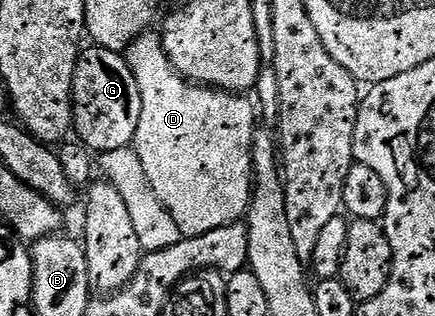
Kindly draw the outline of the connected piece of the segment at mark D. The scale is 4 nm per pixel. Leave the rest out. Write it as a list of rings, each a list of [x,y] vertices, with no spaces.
[[[148,30],[137,36],[123,55],[131,74],[135,74],[143,102],[132,147],[143,162],[155,197],[174,218],[182,237],[211,234],[211,230],[238,223],[248,213],[249,197],[253,194],[253,135],[259,131],[259,112],[254,101],[249,101],[248,95],[206,88],[180,76],[167,58],[167,50],[156,31]]]

